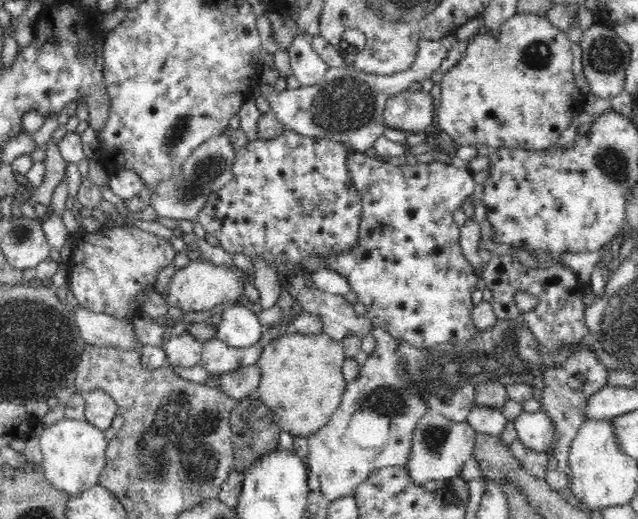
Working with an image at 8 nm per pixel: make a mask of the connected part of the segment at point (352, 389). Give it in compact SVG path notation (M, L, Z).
M373 325L370 332L376 340L375 350L360 365L359 374L346 383L339 406L328 416L327 422L317 432L306 436L308 470L316 473L320 482L319 490L330 501L352 496L355 487L367 480L375 469L406 465L411 456L417 424L430 412L427 399L421 395L417 383L405 369L399 339L391 336L385 327L379 325Z

